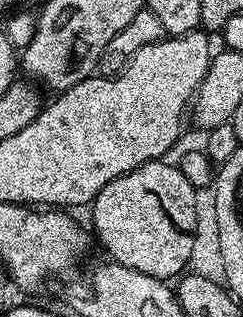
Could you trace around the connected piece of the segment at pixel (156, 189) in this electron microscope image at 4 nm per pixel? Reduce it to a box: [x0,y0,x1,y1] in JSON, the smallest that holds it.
[91,161,197,280]

